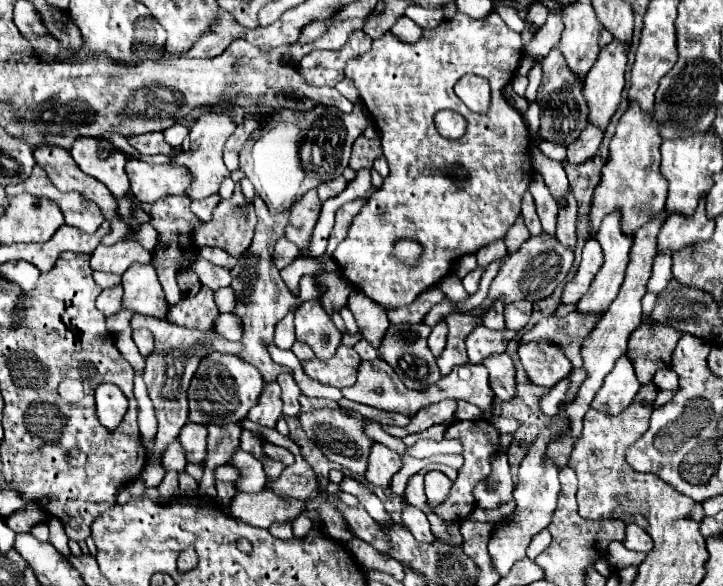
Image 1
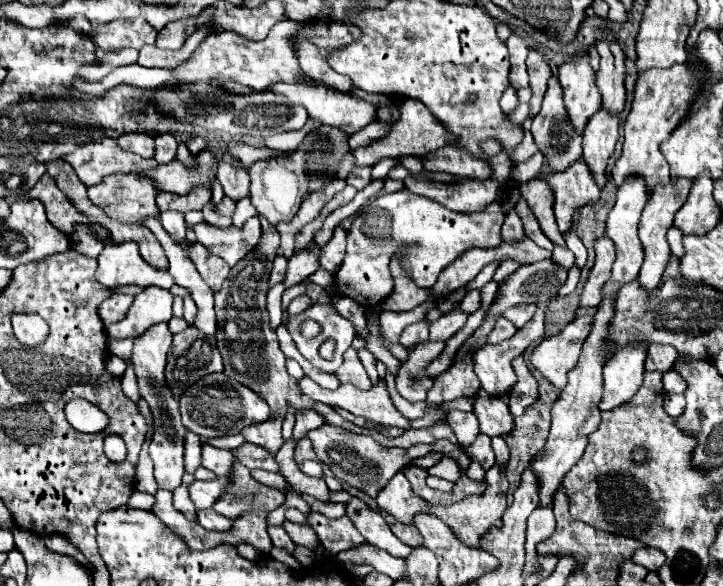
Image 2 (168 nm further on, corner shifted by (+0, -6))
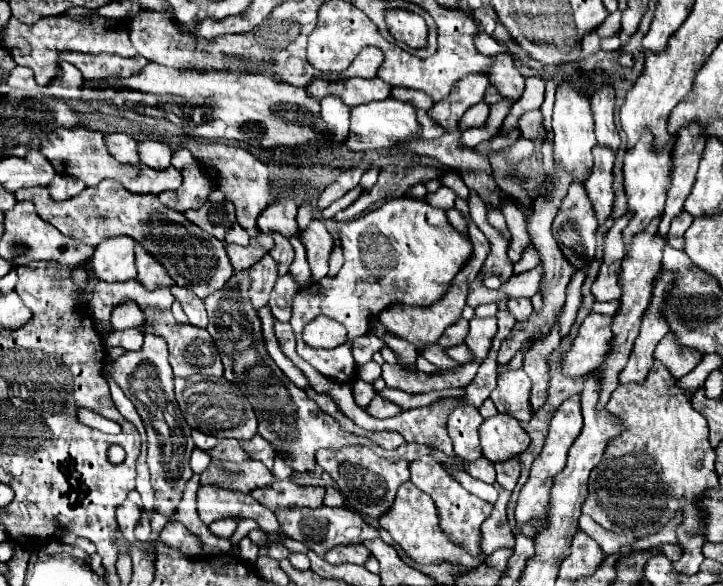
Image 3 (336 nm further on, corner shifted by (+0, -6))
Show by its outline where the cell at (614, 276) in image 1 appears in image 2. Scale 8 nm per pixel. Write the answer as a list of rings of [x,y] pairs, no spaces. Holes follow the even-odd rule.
[[[632,174],[632,178],[628,178],[628,182],[624,182],[624,186],[618,188],[616,204],[614,204],[612,212],[608,214],[608,222],[606,222],[606,236],[616,244],[616,262],[614,262],[610,280],[604,284],[604,298],[616,294],[626,282],[632,282],[638,278],[640,262],[644,262],[644,250],[638,240],[638,222],[640,222],[640,214],[648,202],[648,198],[650,198],[648,186],[646,186],[644,178],[640,178],[638,174]]]

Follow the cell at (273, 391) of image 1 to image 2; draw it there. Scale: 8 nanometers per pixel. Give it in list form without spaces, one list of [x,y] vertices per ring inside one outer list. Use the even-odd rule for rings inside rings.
[[[270,418],[262,424],[254,424],[242,430],[242,436],[246,442],[262,446],[270,454],[276,454],[282,446],[282,420],[280,418]]]

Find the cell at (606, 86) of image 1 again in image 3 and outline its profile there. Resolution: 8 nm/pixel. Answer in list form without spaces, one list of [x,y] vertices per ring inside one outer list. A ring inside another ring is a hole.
[[[596,144],[592,150],[594,166],[586,178],[586,192],[592,200],[592,206],[598,214],[598,222],[604,222],[612,212],[612,166],[614,166],[614,150],[608,146]]]

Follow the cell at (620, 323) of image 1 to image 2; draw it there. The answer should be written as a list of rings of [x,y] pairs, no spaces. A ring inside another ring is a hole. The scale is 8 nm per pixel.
[[[670,178],[668,182],[660,182],[660,186],[656,186],[656,190],[652,192],[652,196],[650,196],[650,200],[648,200],[648,204],[642,212],[640,240],[642,240],[642,246],[644,246],[646,258],[644,258],[642,270],[638,274],[638,280],[640,280],[642,288],[648,290],[648,292],[652,292],[660,284],[660,278],[664,274],[664,268],[666,268],[666,262],[668,262],[668,256],[670,256],[670,246],[666,242],[666,232],[674,222],[674,214],[686,202],[690,186],[692,186],[692,182],[688,182],[688,178]]]

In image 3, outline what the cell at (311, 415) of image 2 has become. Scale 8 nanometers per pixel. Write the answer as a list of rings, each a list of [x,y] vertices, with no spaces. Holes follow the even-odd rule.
[[[278,454],[276,462],[274,462],[274,468],[272,468],[272,474],[276,474],[278,480],[284,480],[284,478],[290,478],[294,474],[292,466],[288,464],[288,458],[282,458],[282,454]]]

